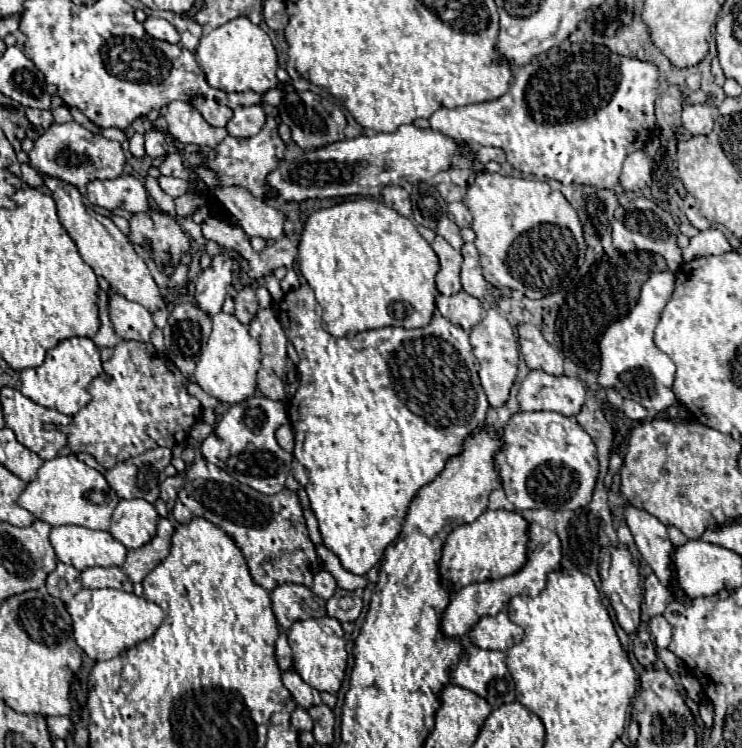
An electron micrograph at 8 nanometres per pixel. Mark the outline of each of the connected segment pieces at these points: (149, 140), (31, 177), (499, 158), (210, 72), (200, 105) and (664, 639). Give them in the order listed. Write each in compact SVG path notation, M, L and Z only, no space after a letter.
M147 131L145 133L145 151L151 159L157 159L157 157L165 157L169 153L169 145L165 143L165 137L163 133L157 133L157 131Z
M23 163L23 165L21 165L21 173L23 173L21 179L23 179L29 187L41 187L41 185L43 185L41 175L39 175L29 163Z
M479 147L475 151L475 159L479 163L489 163L489 161L505 163L505 153L503 153L503 149L497 149L497 147Z
M237 17L211 33L203 35L195 51L197 63L205 73L205 79L211 87L221 91L255 91L263 95L269 89L277 87L277 55L269 35L253 25L247 17Z
M197 97L193 101L193 107L199 109L199 113L203 115L203 119L209 125L213 125L213 127L225 127L227 121L231 119L231 113L233 113L229 107L223 107L217 101L207 101L203 97Z
M661 615L653 617L651 623L649 623L649 633L653 635L653 639L657 643L657 649L669 647L669 643L671 643L671 627L665 621L665 617L661 617Z

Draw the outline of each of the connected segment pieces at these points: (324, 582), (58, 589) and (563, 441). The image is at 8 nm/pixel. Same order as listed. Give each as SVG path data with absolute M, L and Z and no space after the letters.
M319 571L319 573L315 575L313 587L311 587L311 591L313 591L315 595L319 595L319 597L323 597L323 599L329 599L335 589L337 589L337 583L335 583L335 579L331 577L331 573Z
M57 561L55 571L49 573L49 577L47 577L47 591L53 597L59 597L61 601L67 603L81 589L81 579L79 577L81 577L81 573L75 567Z
M531 411L531 413L515 413L501 435L501 449L495 453L495 467L501 477L503 491L507 499L515 505L517 511L527 509L577 509L585 507L591 501L595 479L599 473L599 461L595 453L595 445L587 431L575 421L575 417L565 417L555 411Z

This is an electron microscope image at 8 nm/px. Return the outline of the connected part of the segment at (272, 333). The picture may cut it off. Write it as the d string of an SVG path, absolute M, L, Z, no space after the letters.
M271 307L257 311L257 315L249 323L249 335L261 343L263 359L261 359L261 369L257 373L259 391L273 401L283 401L285 383L281 377L287 361L287 353L285 353L287 339Z

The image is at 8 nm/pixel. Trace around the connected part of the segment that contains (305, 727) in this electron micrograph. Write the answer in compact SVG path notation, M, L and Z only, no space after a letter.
M297 707L293 713L291 713L291 725L297 729L297 731L311 731L313 729L313 719L307 715L307 711L303 707Z

